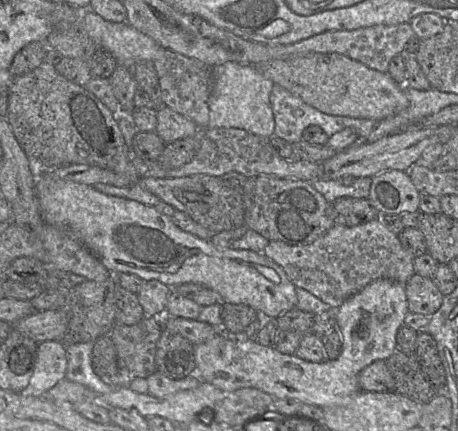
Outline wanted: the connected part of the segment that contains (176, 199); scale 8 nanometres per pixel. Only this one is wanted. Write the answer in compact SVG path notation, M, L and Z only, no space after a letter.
M197 174L180 178L162 179L149 177L140 178L135 186L140 186L141 188L153 193L162 202L171 205L177 211L186 213L195 222L214 233L233 230L245 224L243 194L240 191L235 190L229 184L225 184L220 177L205 174Z

